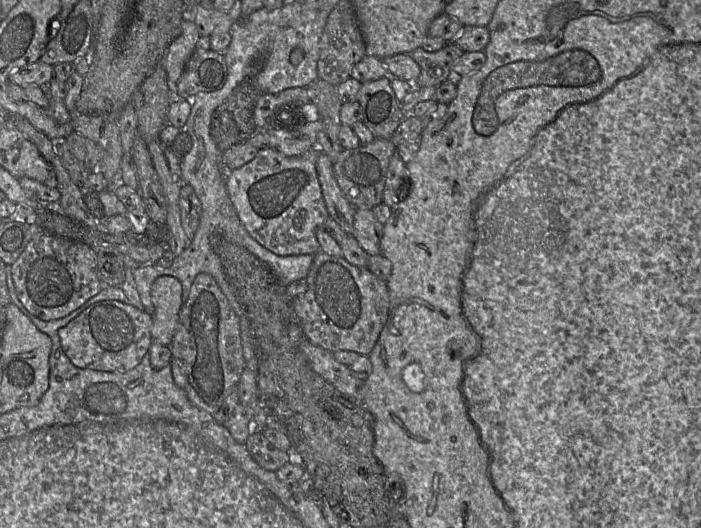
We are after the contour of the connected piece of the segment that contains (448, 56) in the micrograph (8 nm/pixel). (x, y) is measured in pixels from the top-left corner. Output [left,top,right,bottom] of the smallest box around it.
[410,43,464,86]

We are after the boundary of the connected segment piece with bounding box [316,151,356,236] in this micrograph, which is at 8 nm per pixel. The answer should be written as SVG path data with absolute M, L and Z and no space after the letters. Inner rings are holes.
M323 152L316 160L317 175L323 199L329 216L348 234L353 236L353 223L356 208L341 191L333 172L333 163Z

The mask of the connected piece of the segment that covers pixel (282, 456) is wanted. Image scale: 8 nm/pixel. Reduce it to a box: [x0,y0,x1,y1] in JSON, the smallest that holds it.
[244,432,293,471]

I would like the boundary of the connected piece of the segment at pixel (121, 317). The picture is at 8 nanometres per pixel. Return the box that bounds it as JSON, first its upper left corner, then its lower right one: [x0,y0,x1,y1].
[58,300,153,372]

